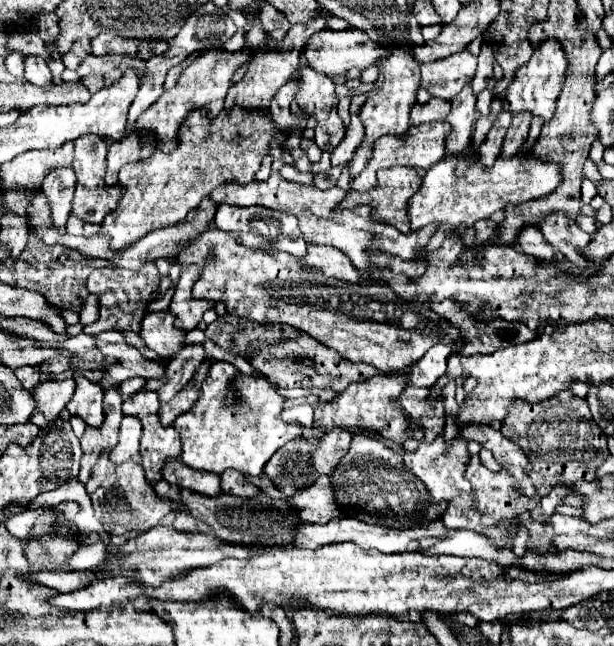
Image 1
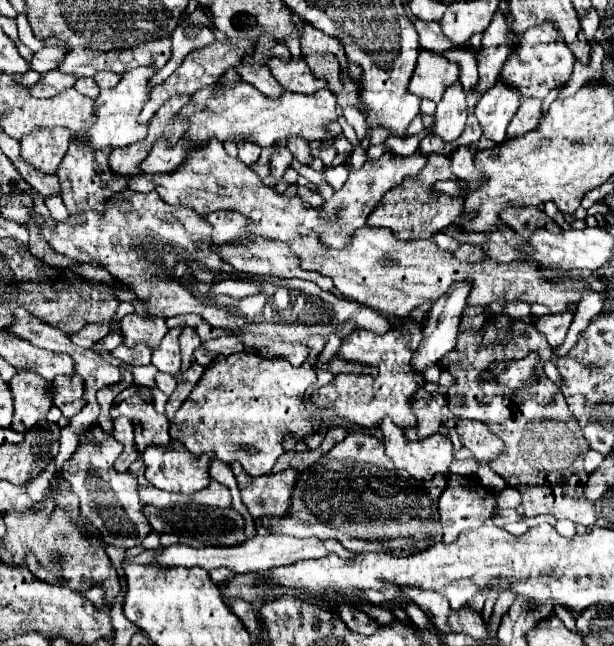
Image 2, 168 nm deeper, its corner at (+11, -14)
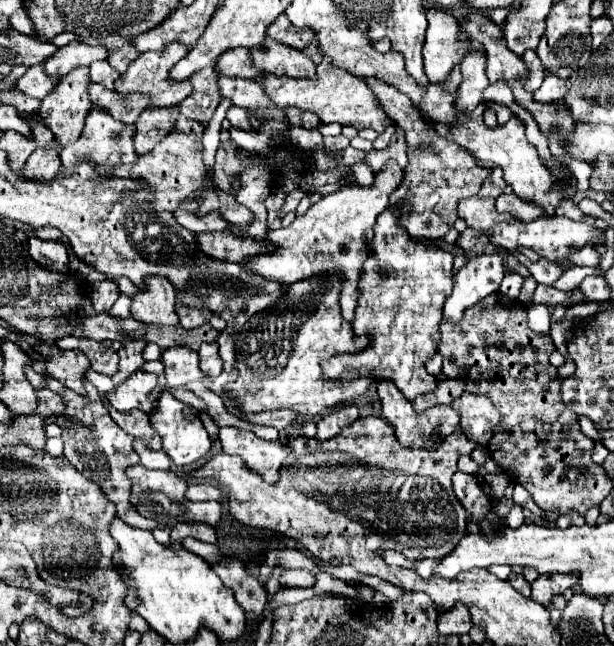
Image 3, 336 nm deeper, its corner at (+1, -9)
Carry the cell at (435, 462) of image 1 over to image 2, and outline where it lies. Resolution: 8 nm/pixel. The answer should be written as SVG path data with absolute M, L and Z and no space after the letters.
M384 423L384 445L386 455L394 461L394 465L408 471L410 477L416 481L450 475L454 447L448 437L436 433L430 439L406 443L404 431L400 431L394 423Z

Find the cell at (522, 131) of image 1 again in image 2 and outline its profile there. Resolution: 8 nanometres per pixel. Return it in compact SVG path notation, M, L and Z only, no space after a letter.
M522 99L512 123L507 128L507 136L514 138L529 132L530 129L536 127L540 117L542 117L542 101L540 99Z

